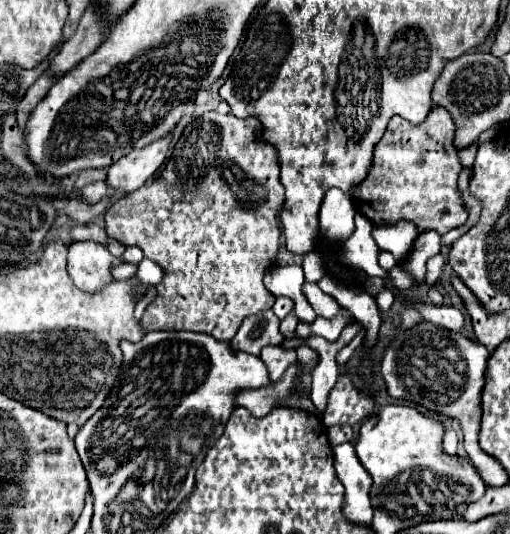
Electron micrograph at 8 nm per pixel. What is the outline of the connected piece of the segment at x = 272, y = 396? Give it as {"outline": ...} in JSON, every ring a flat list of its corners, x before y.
{"outline":[[293,364,279,382,271,384,271,386,265,386,265,388,259,388,259,390,245,390,237,396,237,406,245,406,251,414,255,416,265,416,269,410,273,410,277,406,277,400,281,400,289,390,291,390,291,382,293,382,293,376,297,372,297,366]]}

